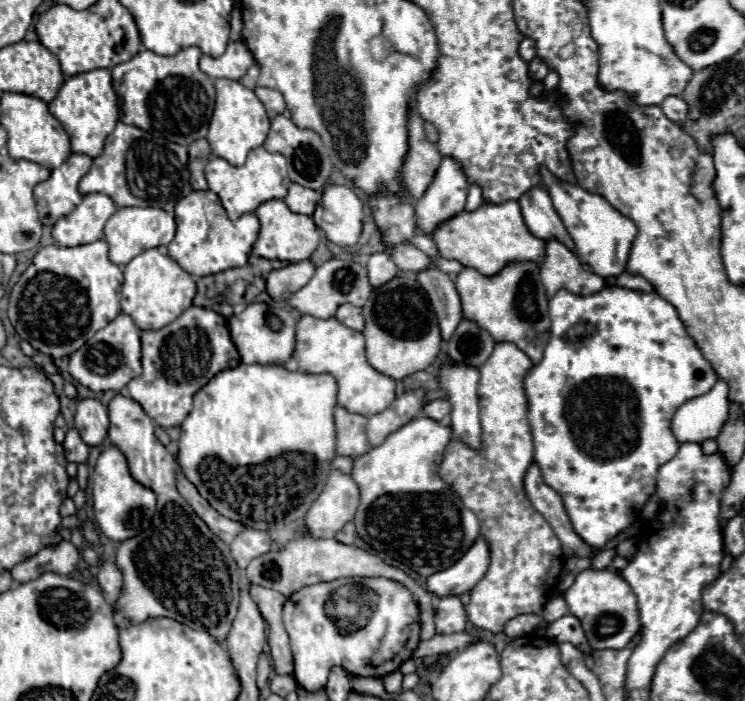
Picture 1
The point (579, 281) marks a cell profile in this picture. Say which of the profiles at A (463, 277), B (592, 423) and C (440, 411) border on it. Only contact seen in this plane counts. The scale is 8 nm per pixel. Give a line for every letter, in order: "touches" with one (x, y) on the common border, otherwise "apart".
A: touches (541, 281)
B: touches (577, 293)
C: apart

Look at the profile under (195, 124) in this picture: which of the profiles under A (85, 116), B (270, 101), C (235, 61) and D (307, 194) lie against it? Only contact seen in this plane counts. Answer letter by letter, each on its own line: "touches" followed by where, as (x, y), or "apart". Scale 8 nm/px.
A: touches (117, 95)
B: apart
C: touches (204, 71)
D: apart

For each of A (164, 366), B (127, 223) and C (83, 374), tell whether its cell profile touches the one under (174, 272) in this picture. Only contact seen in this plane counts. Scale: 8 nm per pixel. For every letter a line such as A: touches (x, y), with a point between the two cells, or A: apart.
A: touches (167, 323)
B: touches (138, 254)
C: touches (133, 321)

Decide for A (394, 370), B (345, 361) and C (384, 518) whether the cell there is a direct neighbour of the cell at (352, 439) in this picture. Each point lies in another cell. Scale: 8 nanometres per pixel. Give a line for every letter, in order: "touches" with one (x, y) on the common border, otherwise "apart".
A: apart
B: touches (353, 411)
C: touches (363, 454)

